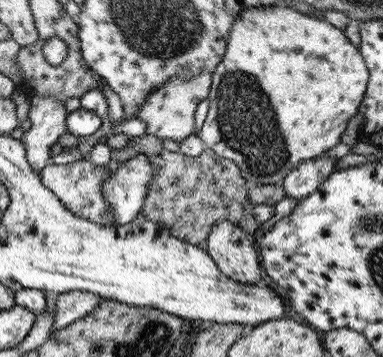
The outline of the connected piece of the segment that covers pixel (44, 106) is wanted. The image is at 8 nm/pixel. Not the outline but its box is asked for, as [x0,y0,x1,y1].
[24,96,67,172]

